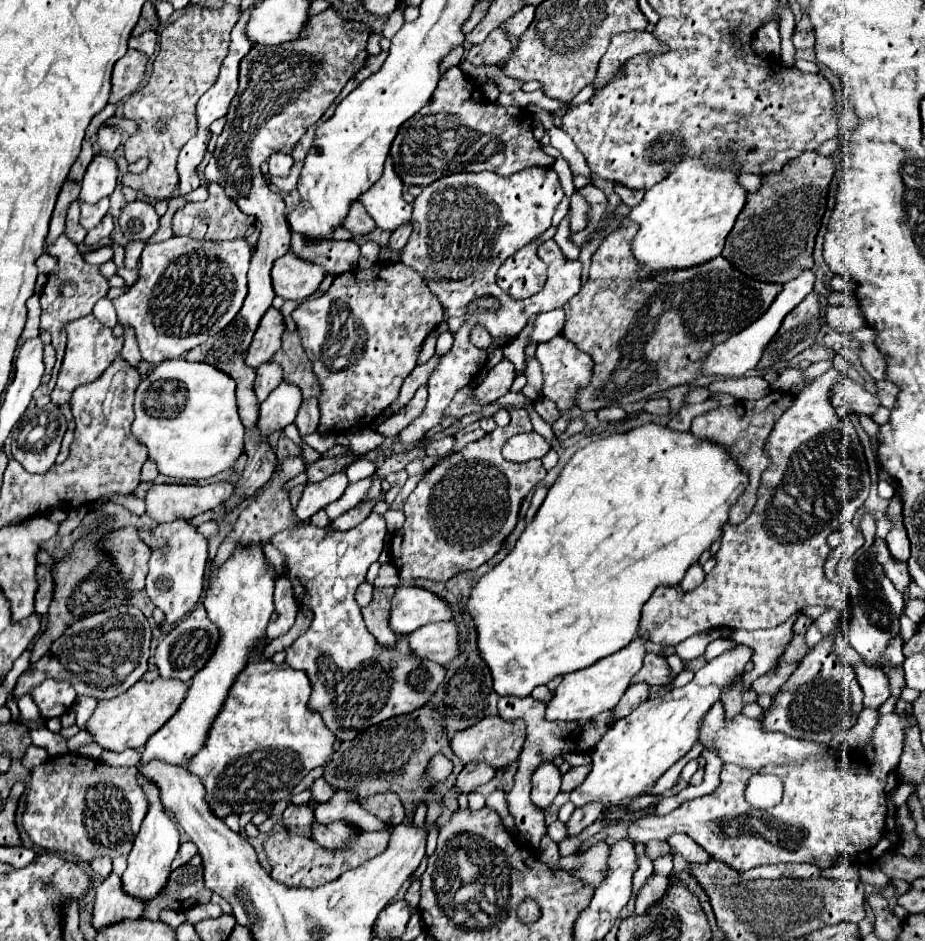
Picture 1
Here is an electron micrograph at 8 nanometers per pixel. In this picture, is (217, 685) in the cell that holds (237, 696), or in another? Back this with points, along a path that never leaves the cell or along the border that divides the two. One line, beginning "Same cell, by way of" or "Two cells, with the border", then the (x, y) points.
Two cells, with the border (210, 727), (216, 720), (222, 705), (224, 705), (228, 691), (232, 688), (232, 683), (240, 674), (240, 671), (248, 664), (248, 661), (252, 659)

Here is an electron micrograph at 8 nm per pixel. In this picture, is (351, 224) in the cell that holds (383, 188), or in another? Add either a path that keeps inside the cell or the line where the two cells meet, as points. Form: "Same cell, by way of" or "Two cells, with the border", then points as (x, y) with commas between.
Two cells, with the border (358, 200), (376, 222), (377, 227)

